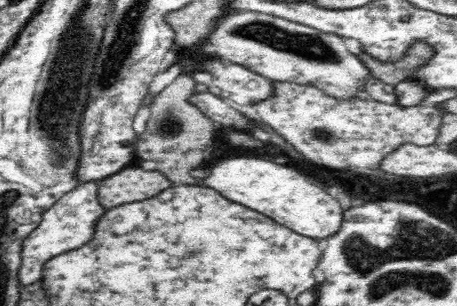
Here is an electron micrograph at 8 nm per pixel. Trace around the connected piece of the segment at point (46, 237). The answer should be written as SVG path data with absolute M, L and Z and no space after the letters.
M97 182L79 183L72 191L65 193L42 215L40 225L22 243L22 263L18 269L18 282L27 286L42 279L44 263L56 255L86 245L94 237L96 221L104 215L104 206L98 201Z

